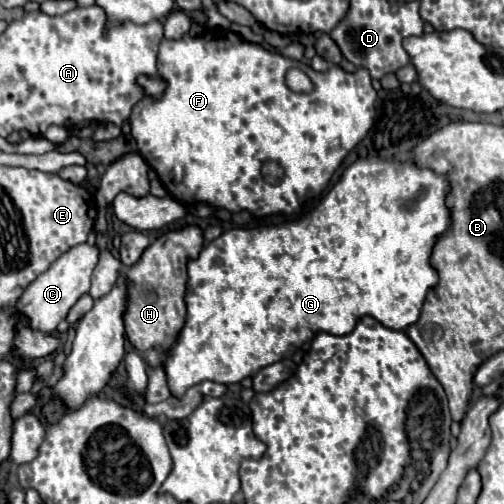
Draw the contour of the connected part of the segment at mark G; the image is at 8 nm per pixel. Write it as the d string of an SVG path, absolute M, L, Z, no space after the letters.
M379 156L373 158L361 158L353 162L341 176L341 180L331 188L331 192L317 204L315 210L307 212L305 216L299 216L297 220L289 220L281 226L271 226L271 228L253 228L253 230L243 230L243 228L233 228L213 242L205 244L199 258L189 262L189 284L187 284L187 294L185 294L185 304L189 300L189 312L185 320L185 328L179 334L177 344L169 352L169 360L165 364L169 388L175 396L181 396L187 388L201 384L205 380L219 382L219 384L235 384L241 382L243 378L255 376L261 368L287 360L295 354L297 348L301 348L307 340L311 340L317 332L329 332L329 334L349 334L357 320L363 316L373 316L381 324L393 330L407 330L413 326L419 316L421 308L427 298L427 290L435 288L439 282L437 270L431 266L431 254L435 242L451 228L451 208L447 206L447 196L451 192L451 182L447 174L437 174L431 168L419 168L415 160L385 160Z

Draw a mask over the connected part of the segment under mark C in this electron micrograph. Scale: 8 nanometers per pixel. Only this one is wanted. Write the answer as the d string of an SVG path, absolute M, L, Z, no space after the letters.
M77 244L71 250L67 250L63 256L59 256L47 272L43 272L33 284L27 286L21 300L17 302L17 310L21 310L29 320L31 326L43 332L55 332L57 324L67 316L71 306L89 292L91 284L91 272L99 262L99 248L95 244Z

